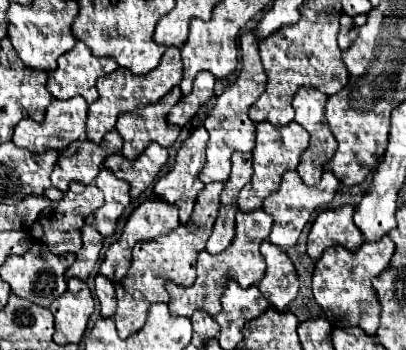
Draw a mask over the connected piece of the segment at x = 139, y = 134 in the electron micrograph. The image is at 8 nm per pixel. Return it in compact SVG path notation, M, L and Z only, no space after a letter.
M174 87L174 91L170 91L158 103L152 103L128 115L120 115L116 131L124 139L122 155L126 159L130 161L138 159L138 155L142 155L142 151L150 143L158 143L168 149L176 141L180 129L176 125L170 125L166 121L166 115L174 107L174 103L178 103L180 97L182 97L180 87Z

